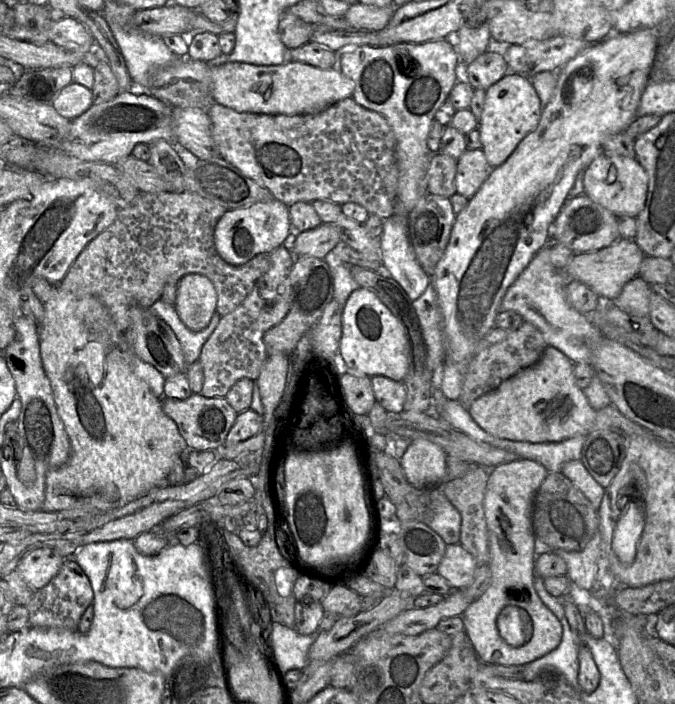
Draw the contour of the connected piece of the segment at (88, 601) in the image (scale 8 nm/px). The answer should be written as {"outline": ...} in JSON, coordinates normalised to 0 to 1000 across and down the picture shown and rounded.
{"outline":[[[96,793],[83,818],[68,832],[50,839],[37,861],[43,871],[43,888],[53,892],[113,896],[123,871],[136,858],[138,851],[138,835],[126,813],[107,793]]]}

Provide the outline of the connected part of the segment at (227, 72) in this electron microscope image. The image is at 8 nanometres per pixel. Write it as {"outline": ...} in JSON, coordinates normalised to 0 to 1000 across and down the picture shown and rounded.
{"outline":[[[360,88],[311,89],[319,146],[351,159],[399,163],[473,161],[492,148],[520,139],[524,116],[499,95],[476,98],[447,88],[384,94]]]}

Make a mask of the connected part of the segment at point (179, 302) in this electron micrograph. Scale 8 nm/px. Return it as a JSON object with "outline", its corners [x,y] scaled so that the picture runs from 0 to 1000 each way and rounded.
{"outline":[[[298,389],[273,392],[264,403],[259,439],[279,467],[304,467],[321,439],[321,415],[316,402]]]}

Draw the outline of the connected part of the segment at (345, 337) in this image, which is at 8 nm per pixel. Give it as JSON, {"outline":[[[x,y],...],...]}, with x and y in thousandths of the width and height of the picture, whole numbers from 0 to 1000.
{"outline":[[[535,406],[519,418],[510,433],[507,476],[496,513],[517,528],[548,537],[569,534],[597,543],[603,531],[603,484],[594,460],[553,415]]]}

